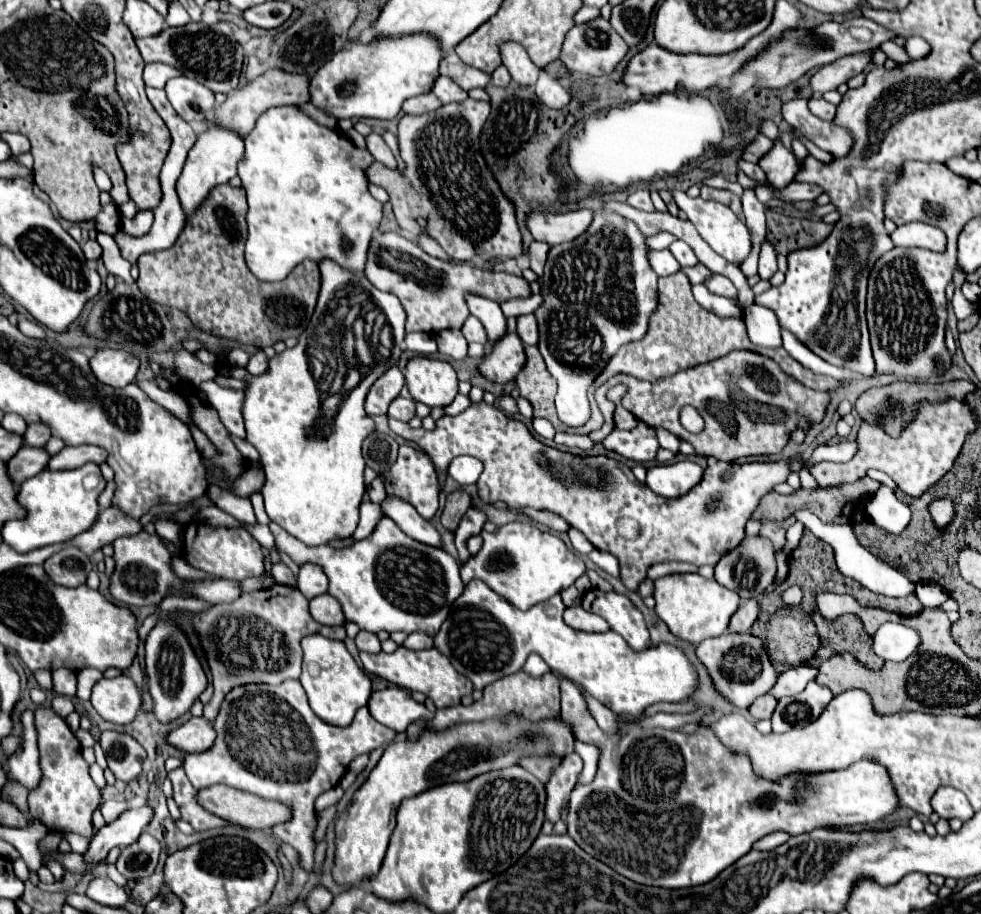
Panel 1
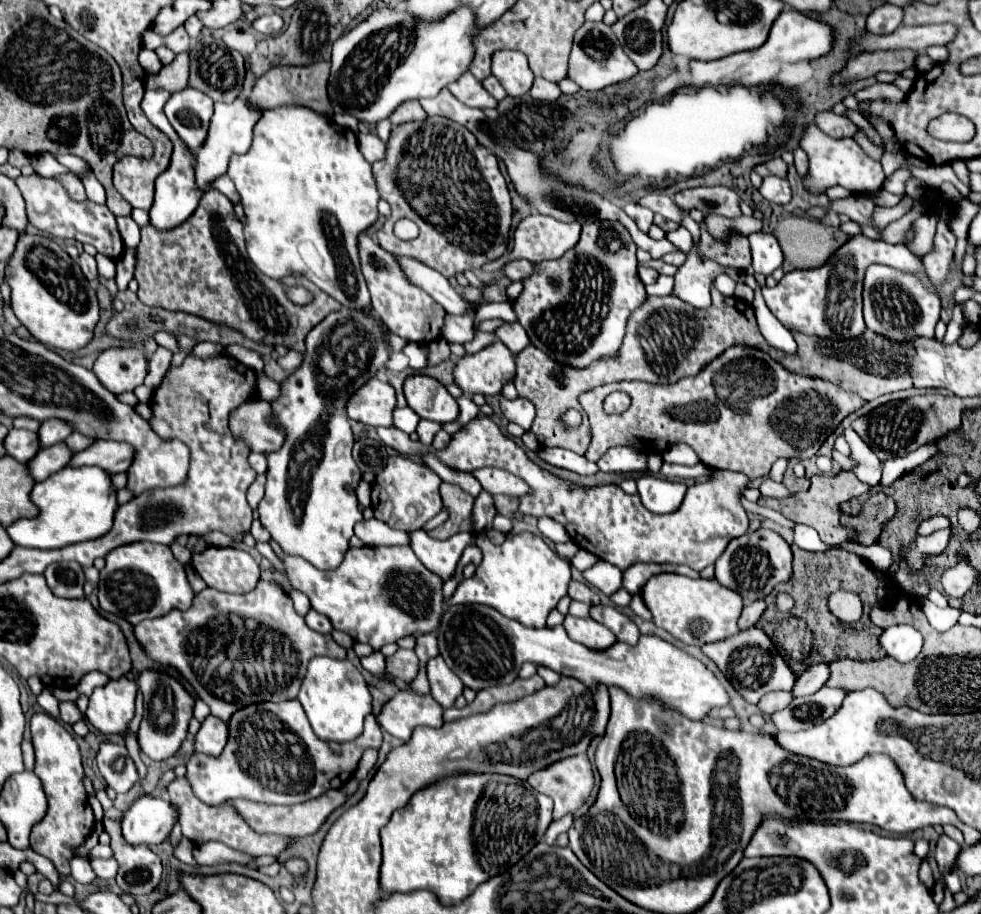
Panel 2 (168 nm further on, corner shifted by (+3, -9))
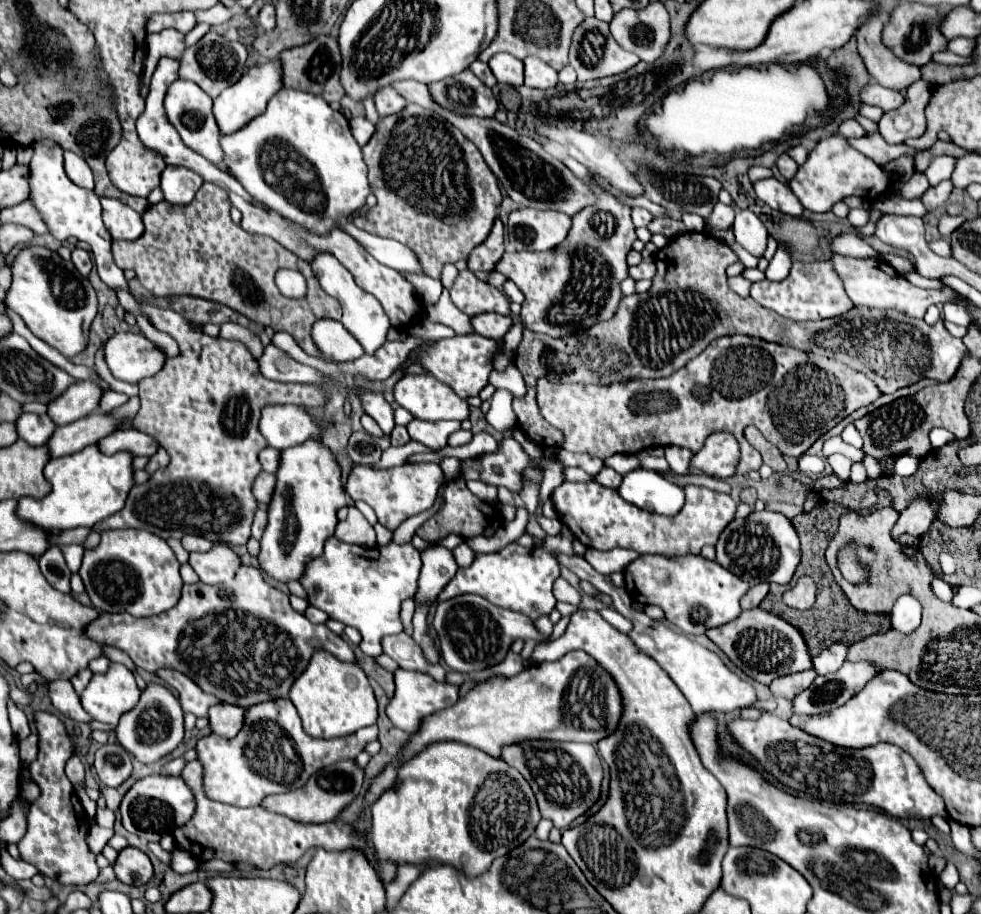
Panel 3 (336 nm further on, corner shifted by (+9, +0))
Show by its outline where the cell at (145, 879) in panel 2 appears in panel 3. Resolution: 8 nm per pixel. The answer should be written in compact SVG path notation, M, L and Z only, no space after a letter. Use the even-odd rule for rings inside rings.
M125 847L115 861L115 875L127 885L147 885L153 877L153 865L149 857L137 847Z

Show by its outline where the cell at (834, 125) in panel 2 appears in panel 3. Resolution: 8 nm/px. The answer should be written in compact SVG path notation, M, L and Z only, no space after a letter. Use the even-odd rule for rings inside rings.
M849 119L849 121L843 121L843 125L839 127L839 133L847 139L853 139L853 137L865 137L867 131L855 121L855 119Z

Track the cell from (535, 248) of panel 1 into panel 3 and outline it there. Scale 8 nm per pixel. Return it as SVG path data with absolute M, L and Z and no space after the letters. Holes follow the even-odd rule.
M497 217L495 219L495 225L489 233L489 237L477 245L471 255L467 257L467 267L471 271L493 271L495 269L495 263L501 259L501 255L505 253L504 245L505 228L501 219Z

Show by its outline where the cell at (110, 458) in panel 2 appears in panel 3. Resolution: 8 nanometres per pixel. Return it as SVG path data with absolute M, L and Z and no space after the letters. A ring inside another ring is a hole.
M127 427L127 429L121 429L121 431L115 431L115 435L107 435L105 439L101 439L97 443L101 447L103 453L111 455L111 453L117 453L121 449L127 449L131 451L133 455L155 455L155 451L159 449L159 443L157 439L153 439L151 435L143 433L143 431L137 431L133 427Z

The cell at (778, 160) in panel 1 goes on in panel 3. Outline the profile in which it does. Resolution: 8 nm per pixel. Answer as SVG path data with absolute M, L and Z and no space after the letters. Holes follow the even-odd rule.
M771 177L771 179L757 181L753 185L755 185L757 197L763 203L767 203L771 209L781 211L781 213L791 215L791 217L801 217L803 215L803 205L799 203L799 199L795 197L795 193L791 191L791 187L785 181L779 181L777 177Z

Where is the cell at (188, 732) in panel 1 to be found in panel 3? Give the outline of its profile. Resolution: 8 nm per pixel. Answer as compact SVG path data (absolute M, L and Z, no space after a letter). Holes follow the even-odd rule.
M227 703L213 705L209 709L209 727L217 735L235 737L243 727L243 715L245 715L245 707L235 707Z

